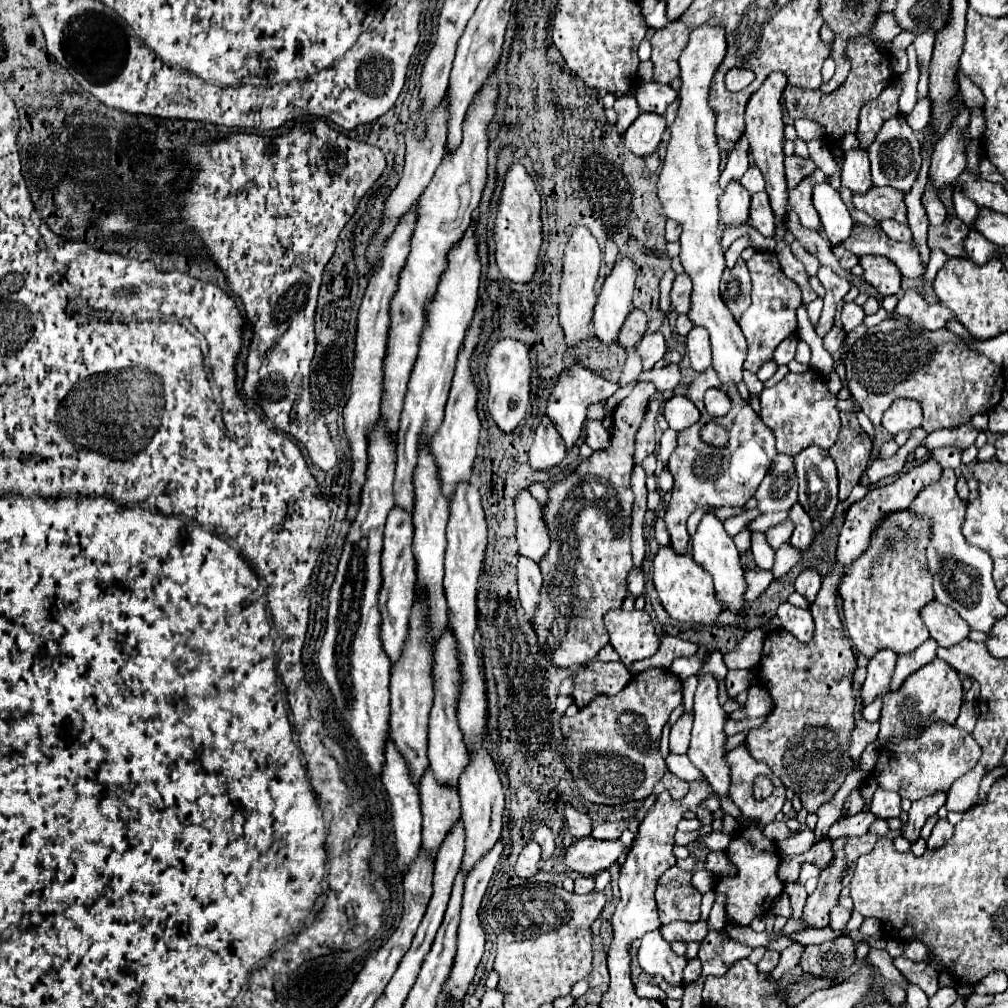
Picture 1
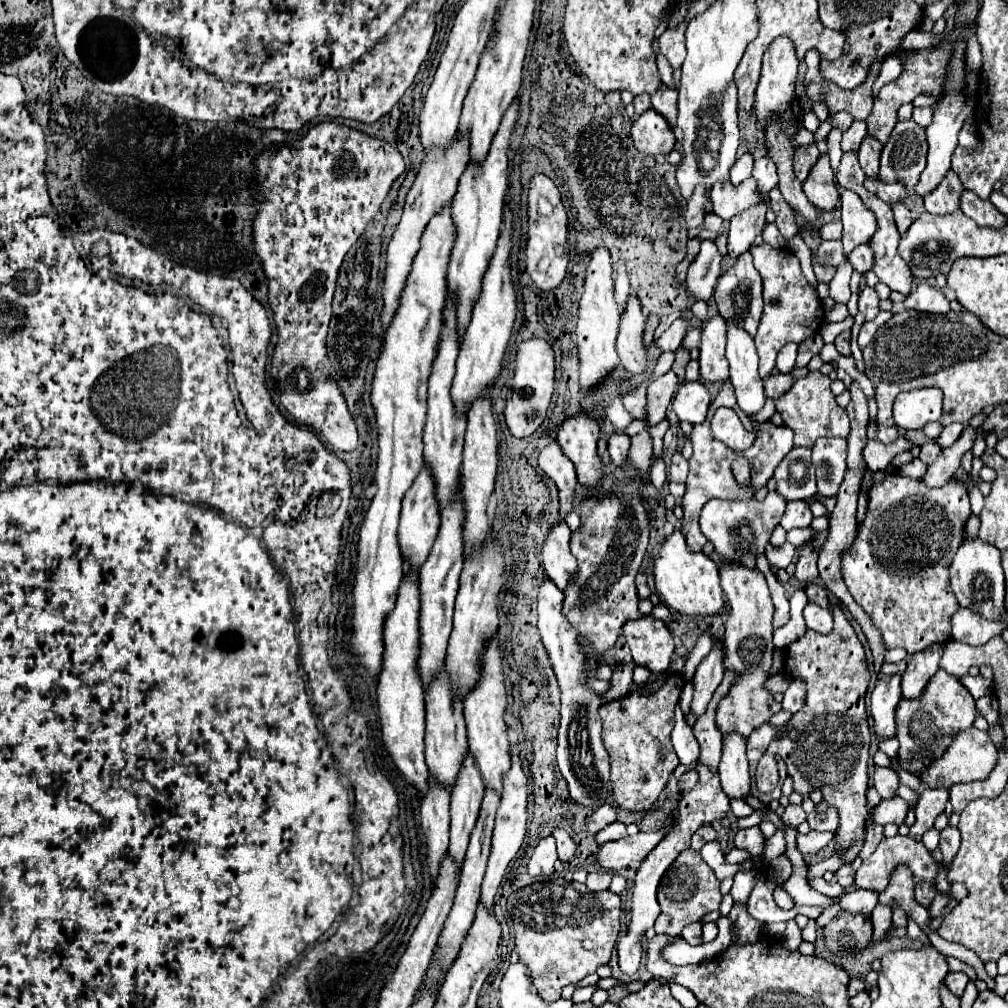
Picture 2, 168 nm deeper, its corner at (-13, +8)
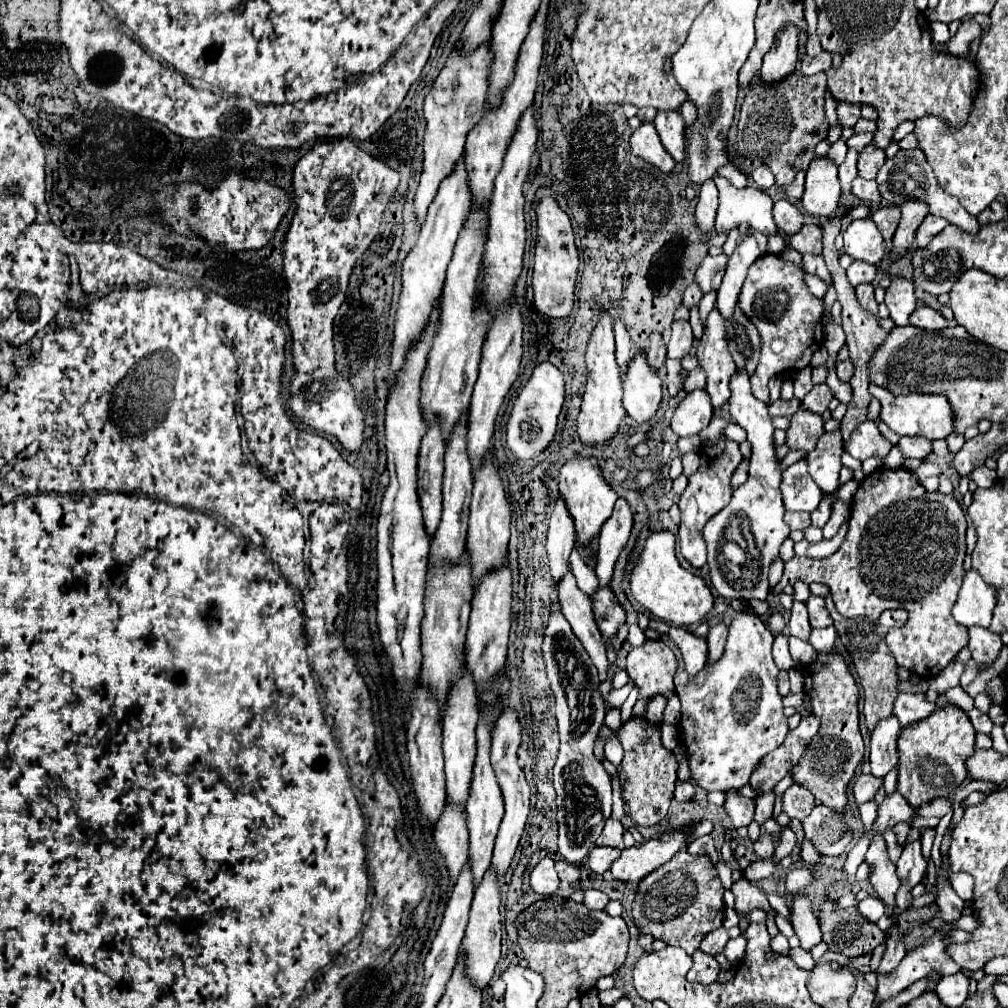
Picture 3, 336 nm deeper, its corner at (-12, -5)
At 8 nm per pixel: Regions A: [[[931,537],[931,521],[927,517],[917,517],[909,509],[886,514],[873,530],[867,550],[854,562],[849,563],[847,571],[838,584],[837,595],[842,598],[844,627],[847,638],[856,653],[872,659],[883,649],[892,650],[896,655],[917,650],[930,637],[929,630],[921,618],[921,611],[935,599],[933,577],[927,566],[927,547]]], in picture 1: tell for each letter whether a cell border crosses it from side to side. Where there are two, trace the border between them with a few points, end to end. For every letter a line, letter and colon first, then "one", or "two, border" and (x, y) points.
A: one

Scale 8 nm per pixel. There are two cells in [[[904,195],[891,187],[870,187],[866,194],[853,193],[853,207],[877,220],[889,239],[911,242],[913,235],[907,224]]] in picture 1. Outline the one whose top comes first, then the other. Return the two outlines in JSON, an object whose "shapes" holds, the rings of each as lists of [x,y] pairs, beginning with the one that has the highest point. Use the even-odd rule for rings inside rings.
{"shapes":[[[[870,187],[866,194],[853,193],[853,207],[862,210],[878,223],[892,219],[905,224],[907,208],[904,195],[891,187]]],[[[892,219],[883,220],[882,223],[878,225],[882,228],[889,239],[900,241],[900,242],[911,242],[912,241],[912,232],[910,232],[910,227],[907,223],[902,224],[901,222],[894,221]]]]}

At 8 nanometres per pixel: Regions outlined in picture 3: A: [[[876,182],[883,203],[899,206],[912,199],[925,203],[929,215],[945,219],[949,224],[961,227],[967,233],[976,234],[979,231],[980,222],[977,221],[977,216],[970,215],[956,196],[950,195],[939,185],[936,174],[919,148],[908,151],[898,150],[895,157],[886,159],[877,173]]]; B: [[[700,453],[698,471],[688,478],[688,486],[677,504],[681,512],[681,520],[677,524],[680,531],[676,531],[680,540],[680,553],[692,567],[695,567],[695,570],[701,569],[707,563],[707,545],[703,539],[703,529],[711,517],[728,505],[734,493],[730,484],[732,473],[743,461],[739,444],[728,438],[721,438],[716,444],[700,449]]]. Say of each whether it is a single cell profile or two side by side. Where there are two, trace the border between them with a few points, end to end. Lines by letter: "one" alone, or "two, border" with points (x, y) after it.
A: one
B: one

